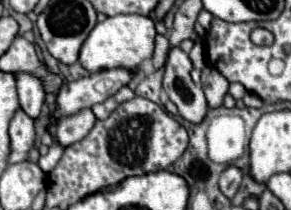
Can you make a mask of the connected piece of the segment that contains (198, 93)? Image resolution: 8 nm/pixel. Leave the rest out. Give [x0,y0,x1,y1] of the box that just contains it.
[162,47,208,125]

